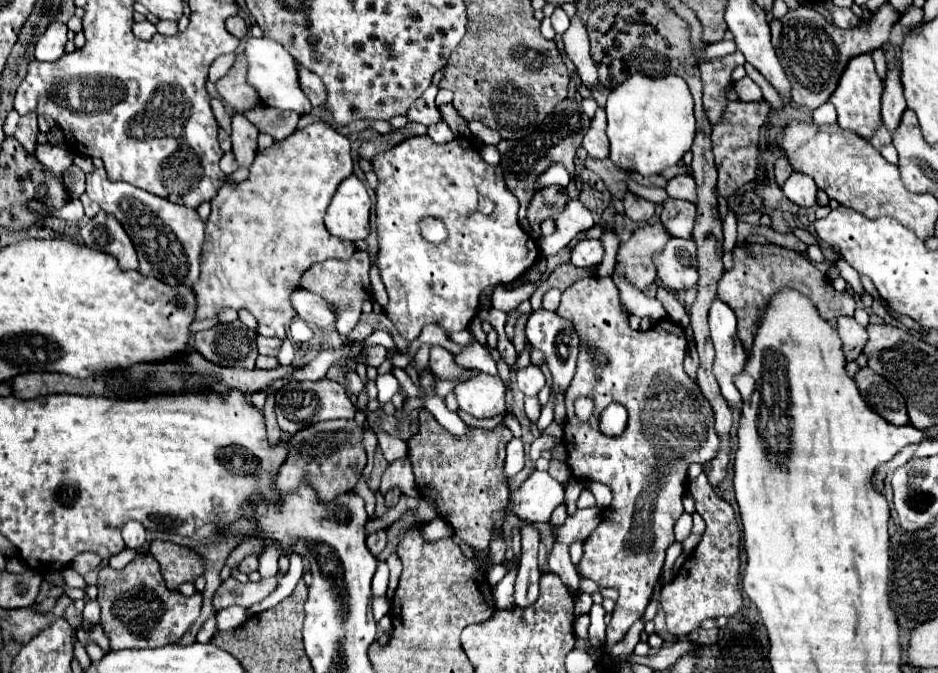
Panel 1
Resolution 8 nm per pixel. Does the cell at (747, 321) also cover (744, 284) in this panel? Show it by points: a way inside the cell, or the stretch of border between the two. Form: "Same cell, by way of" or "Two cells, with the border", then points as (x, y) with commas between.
Same cell, by way of (749, 305)

